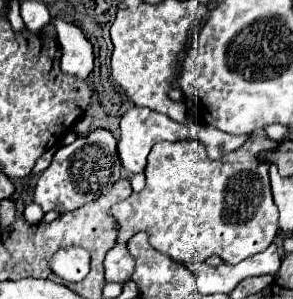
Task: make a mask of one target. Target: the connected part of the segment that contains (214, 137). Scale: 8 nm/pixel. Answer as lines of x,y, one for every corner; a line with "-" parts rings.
198,123
192,129
192,137
200,139
206,145
210,159
220,159
226,153
242,147
250,139
250,135
230,135
224,131
218,133
218,131
214,131
212,125
206,125
206,123

